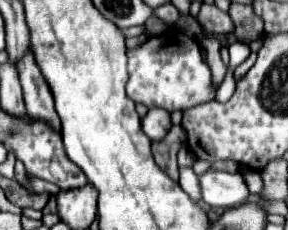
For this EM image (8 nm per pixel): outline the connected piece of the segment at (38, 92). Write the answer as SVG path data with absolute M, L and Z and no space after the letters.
M32 49L26 51L18 59L16 67L20 73L22 91L24 91L26 113L30 113L30 117L42 117L42 121L50 121L50 125L54 125L54 129L60 129L60 119L54 109L52 91L50 91L46 79L42 77L40 67L36 65Z

